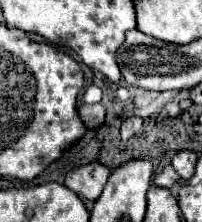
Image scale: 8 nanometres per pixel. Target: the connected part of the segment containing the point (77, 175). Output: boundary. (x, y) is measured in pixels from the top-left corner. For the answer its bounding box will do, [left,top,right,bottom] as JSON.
[66,162,110,200]

